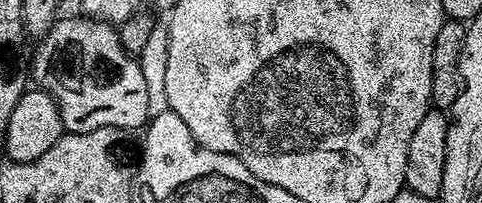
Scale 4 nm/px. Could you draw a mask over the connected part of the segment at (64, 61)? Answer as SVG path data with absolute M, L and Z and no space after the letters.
M83 16L61 17L48 29L47 34L39 39L37 46L40 47L37 48L36 55L33 58L31 55L30 58L31 81L56 101L67 133L85 134L111 126L135 132L149 121L150 96L146 93L146 80L142 77L142 68L139 61L124 50L119 29L113 23Z

